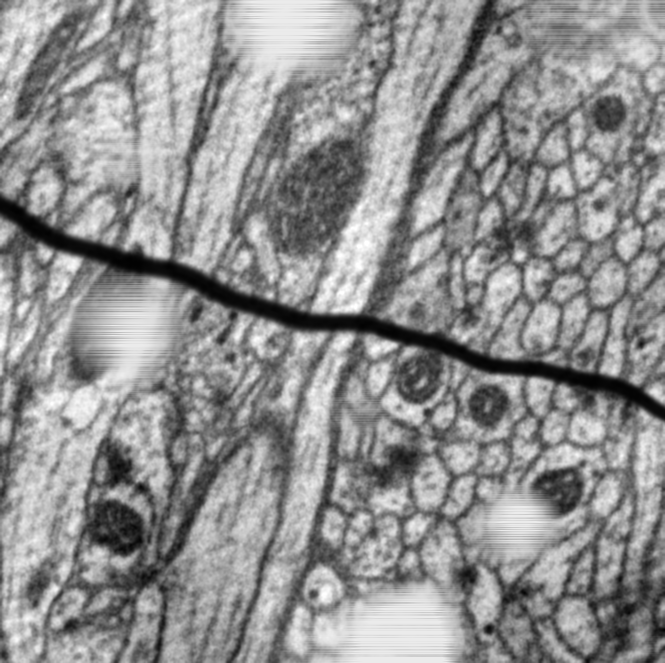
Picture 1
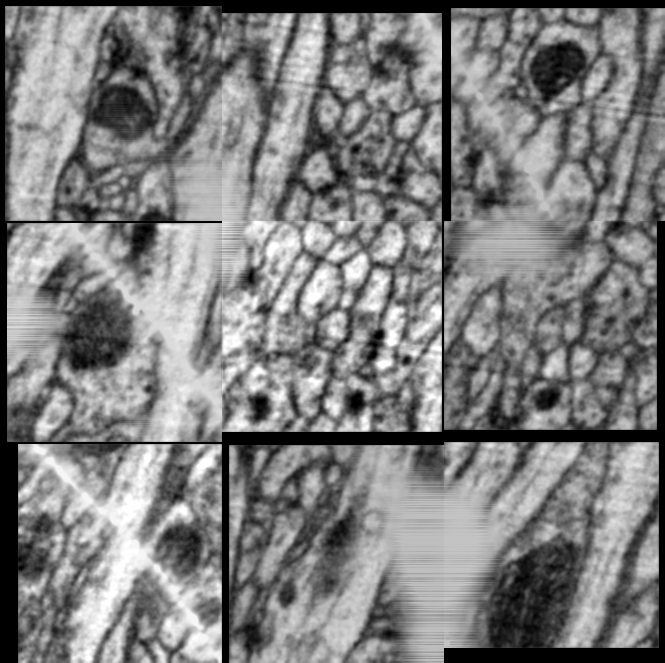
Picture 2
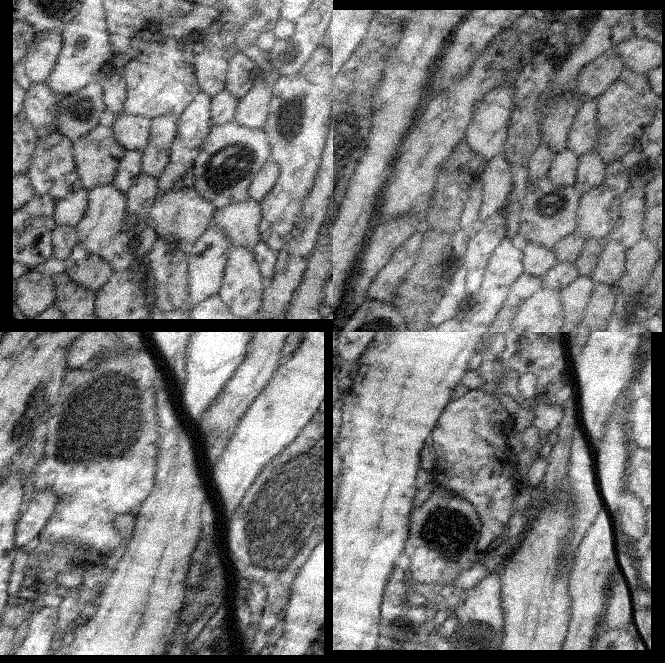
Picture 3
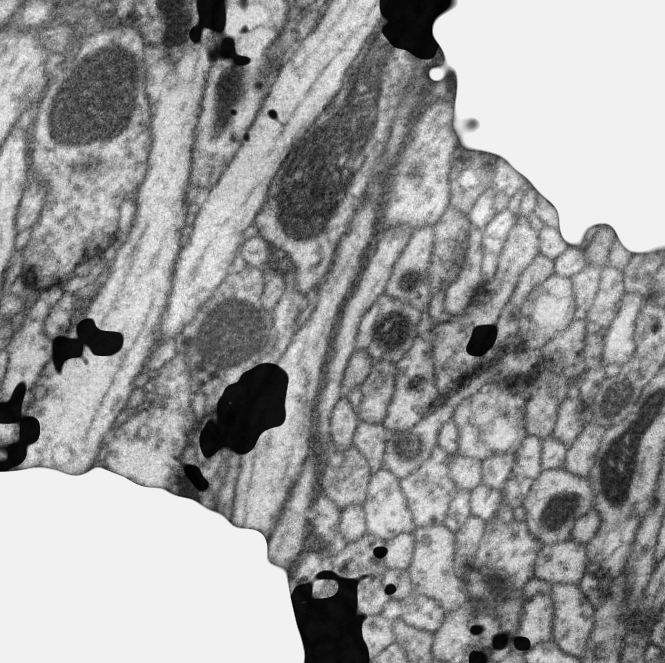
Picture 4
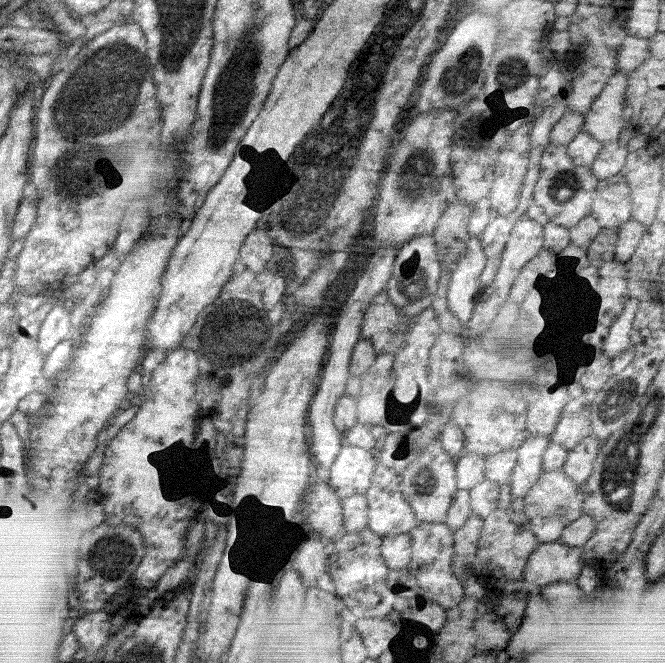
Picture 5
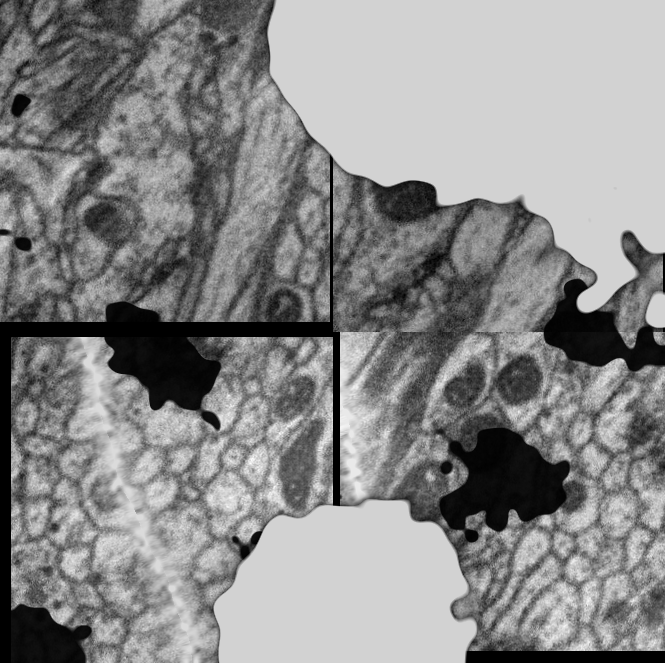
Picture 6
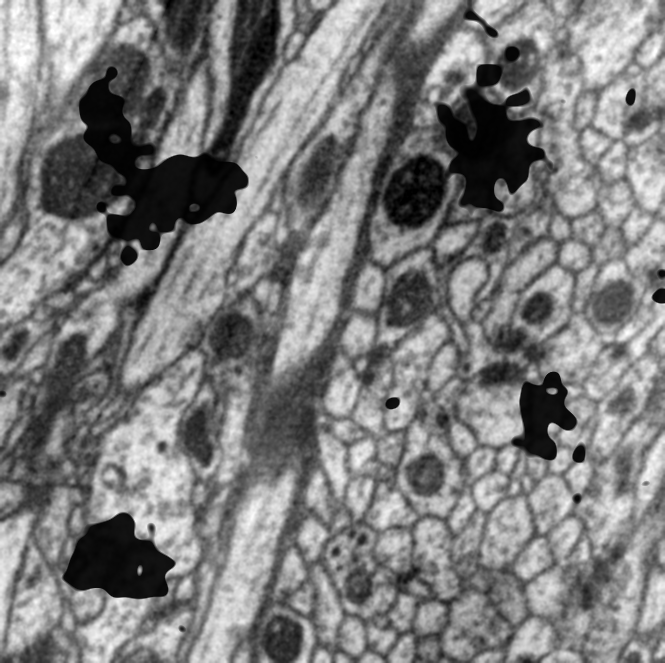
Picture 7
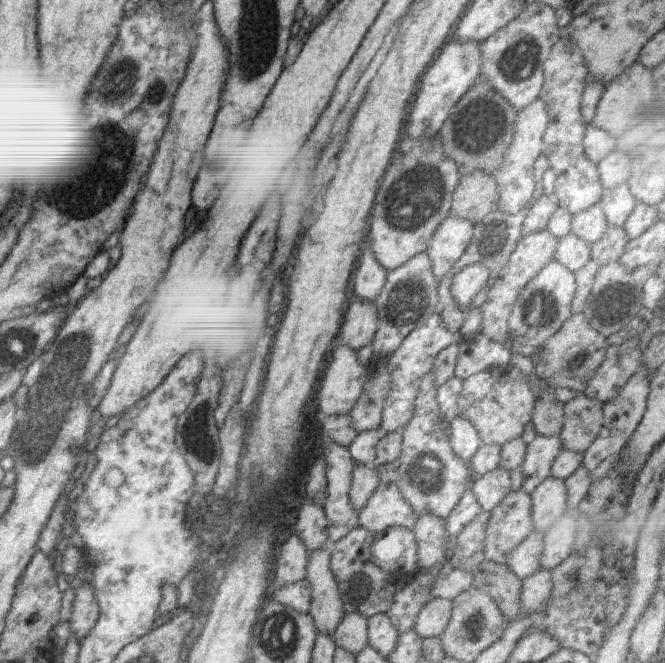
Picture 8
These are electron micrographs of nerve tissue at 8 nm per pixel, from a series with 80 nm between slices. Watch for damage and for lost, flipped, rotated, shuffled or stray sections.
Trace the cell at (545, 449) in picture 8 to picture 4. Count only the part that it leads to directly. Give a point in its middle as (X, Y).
(528, 467)

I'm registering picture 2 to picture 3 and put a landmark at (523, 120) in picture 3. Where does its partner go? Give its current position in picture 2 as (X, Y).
(522, 312)

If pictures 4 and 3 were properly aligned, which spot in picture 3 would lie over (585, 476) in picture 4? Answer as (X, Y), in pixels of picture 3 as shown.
(258, 134)

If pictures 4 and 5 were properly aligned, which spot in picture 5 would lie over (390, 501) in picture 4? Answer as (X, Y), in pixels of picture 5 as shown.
(390, 501)

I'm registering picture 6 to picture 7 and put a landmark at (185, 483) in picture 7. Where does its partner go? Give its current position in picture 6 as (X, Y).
(184, 149)

